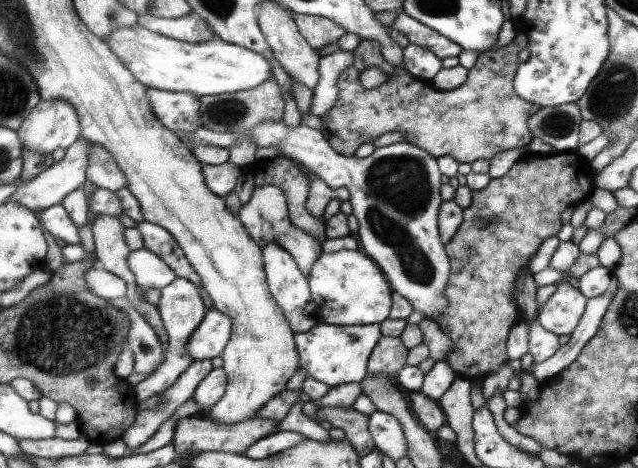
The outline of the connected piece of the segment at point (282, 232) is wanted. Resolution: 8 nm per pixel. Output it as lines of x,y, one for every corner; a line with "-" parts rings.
271,185
256,186
248,203
238,209
236,218
254,242
263,245
266,242
274,241
281,245
286,252
290,253
290,256
296,261
297,267
308,280
312,265
322,253
321,244
316,242
312,236
308,236
290,224
287,216
286,198
280,189

